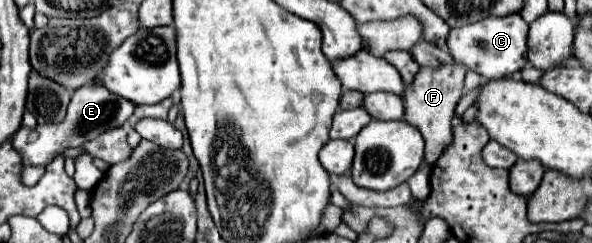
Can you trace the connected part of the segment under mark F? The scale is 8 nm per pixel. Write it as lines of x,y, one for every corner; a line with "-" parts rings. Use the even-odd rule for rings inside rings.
461,63
439,65
439,67
421,67
415,81
405,89
405,121
417,127
425,139
425,161
429,165
439,159
439,151
451,143
451,119
455,115
455,105
463,95
463,79
467,67

